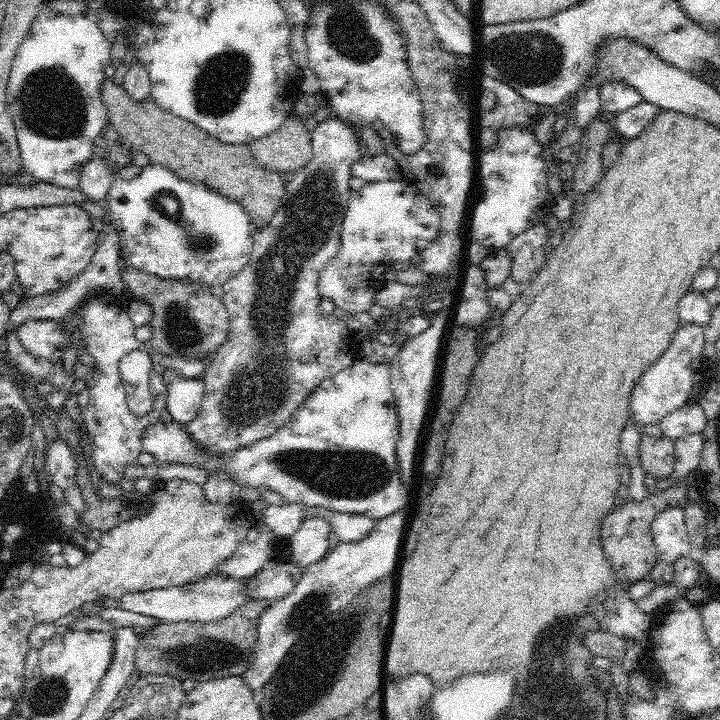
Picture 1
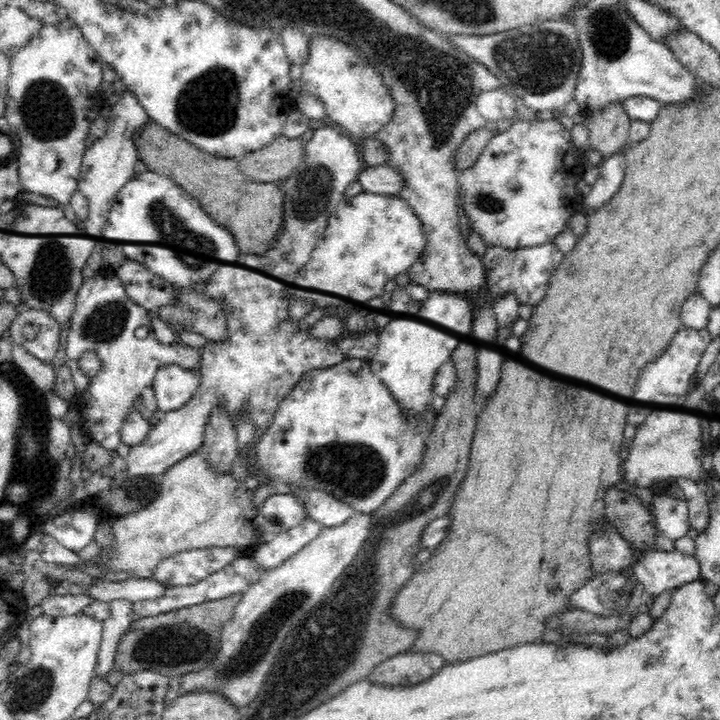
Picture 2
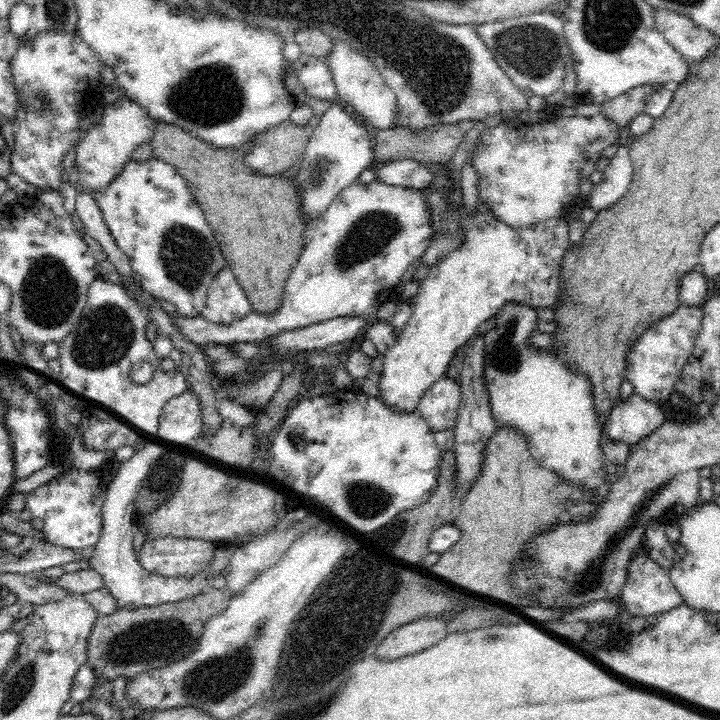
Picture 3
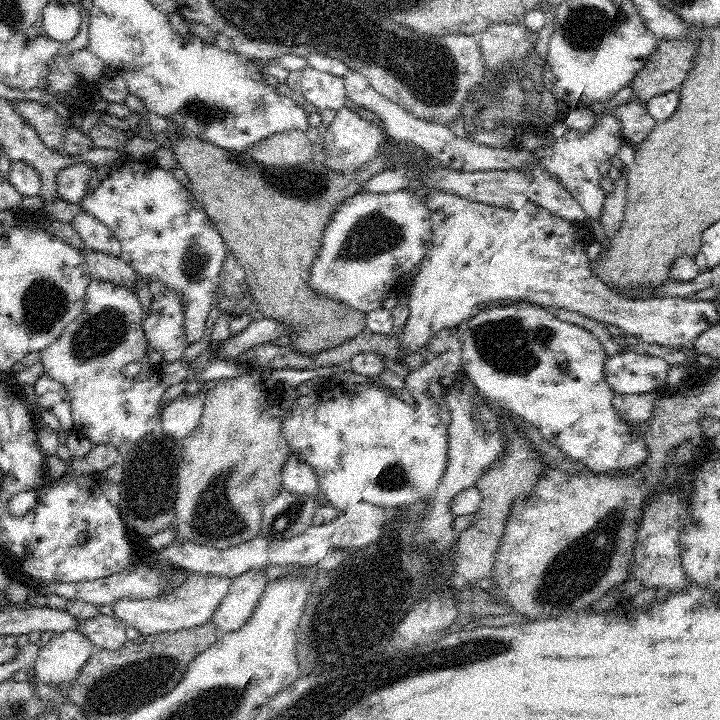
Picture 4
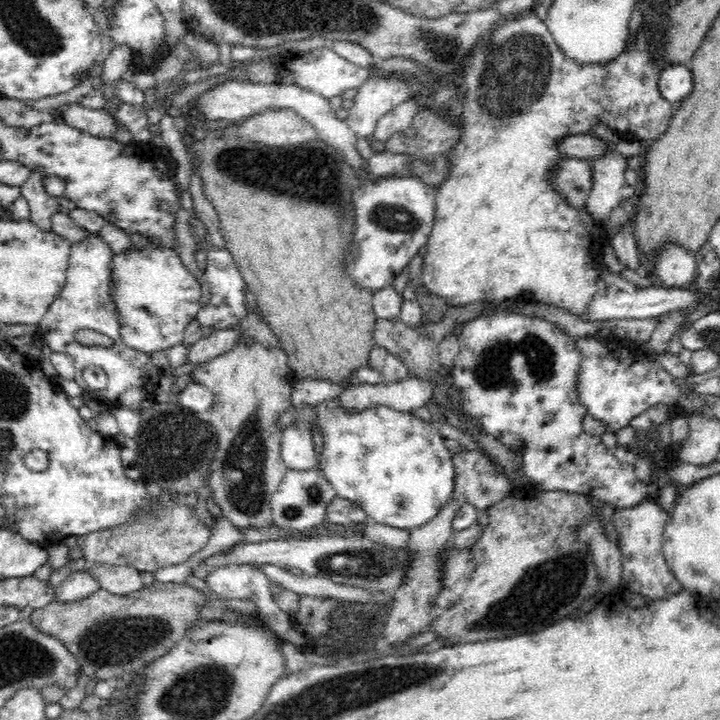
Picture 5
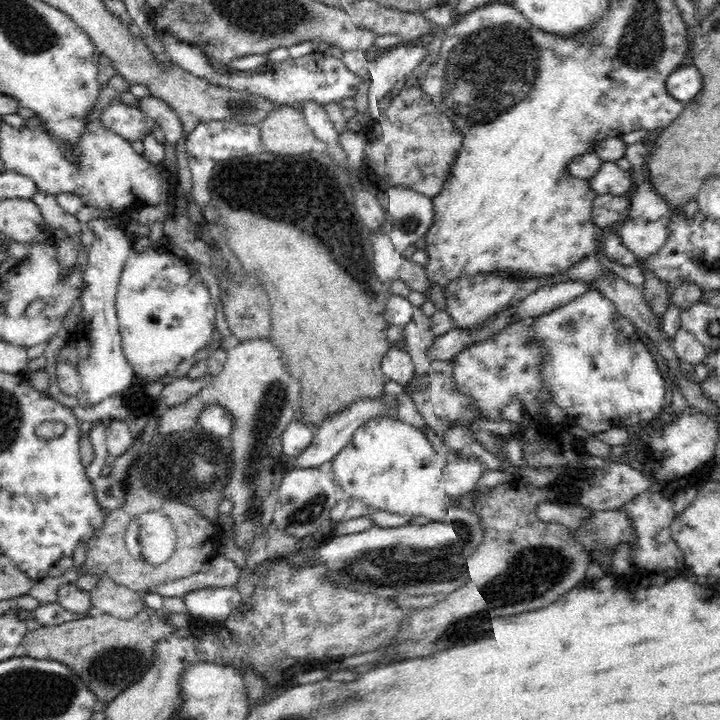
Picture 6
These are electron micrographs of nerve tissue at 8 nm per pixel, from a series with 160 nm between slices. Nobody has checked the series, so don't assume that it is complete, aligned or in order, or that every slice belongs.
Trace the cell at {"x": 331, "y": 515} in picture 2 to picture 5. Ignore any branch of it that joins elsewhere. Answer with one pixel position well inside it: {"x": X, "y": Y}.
{"x": 298, "y": 452}

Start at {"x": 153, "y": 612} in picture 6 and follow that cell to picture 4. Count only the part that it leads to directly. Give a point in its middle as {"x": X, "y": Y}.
{"x": 111, "y": 686}

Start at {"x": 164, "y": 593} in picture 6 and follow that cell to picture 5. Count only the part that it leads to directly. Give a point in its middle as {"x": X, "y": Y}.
{"x": 317, "y": 588}

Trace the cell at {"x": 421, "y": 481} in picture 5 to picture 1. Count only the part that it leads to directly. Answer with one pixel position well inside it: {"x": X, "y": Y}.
{"x": 337, "y": 456}

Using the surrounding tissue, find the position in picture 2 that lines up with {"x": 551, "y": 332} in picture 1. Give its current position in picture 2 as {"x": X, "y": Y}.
{"x": 559, "y": 349}

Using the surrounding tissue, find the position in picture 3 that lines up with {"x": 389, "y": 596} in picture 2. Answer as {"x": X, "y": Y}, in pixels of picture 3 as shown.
{"x": 390, "y": 584}

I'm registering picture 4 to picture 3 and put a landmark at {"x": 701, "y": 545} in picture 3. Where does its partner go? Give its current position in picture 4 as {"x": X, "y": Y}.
{"x": 717, "y": 512}

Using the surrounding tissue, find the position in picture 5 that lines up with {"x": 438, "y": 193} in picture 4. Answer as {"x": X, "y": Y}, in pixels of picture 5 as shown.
{"x": 447, "y": 175}

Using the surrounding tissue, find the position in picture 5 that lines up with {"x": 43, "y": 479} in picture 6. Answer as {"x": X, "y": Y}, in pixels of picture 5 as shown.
{"x": 57, "y": 452}

